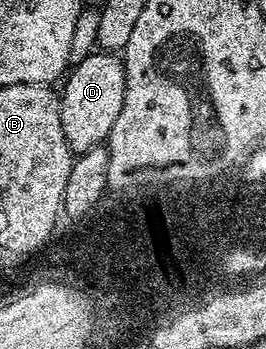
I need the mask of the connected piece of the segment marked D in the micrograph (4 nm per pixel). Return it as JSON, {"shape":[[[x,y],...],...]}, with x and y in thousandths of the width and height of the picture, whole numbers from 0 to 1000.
{"shape":[[[357,143],[259,198],[233,246],[226,350],[241,350],[241,395],[256,395],[263,433],[305,441],[368,415],[395,415],[410,404],[421,361],[436,361],[451,304],[466,304],[470,181],[425,149]]]}

